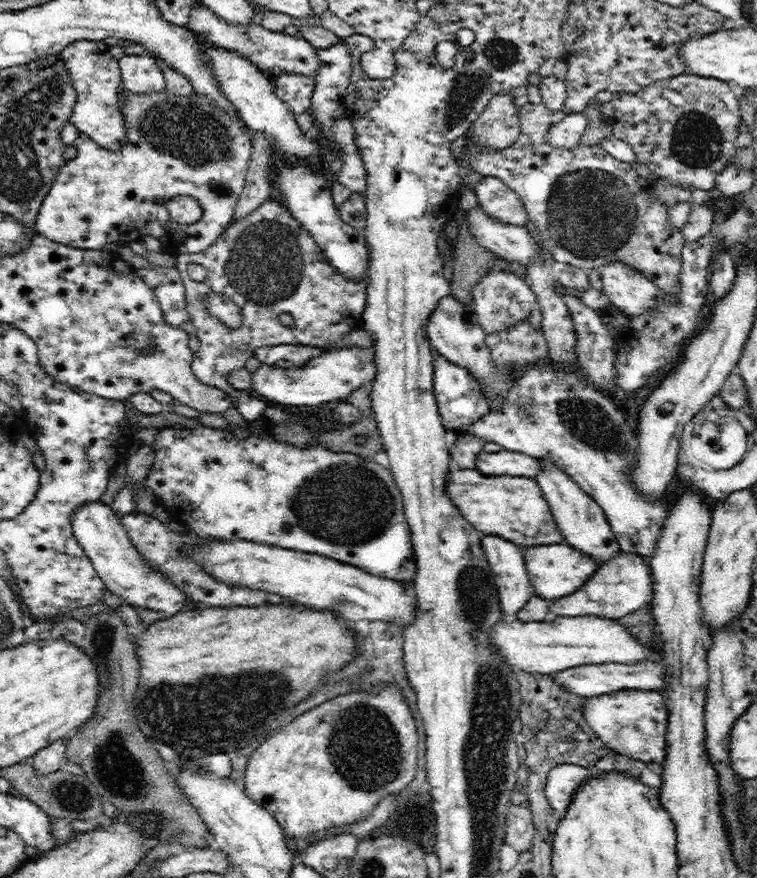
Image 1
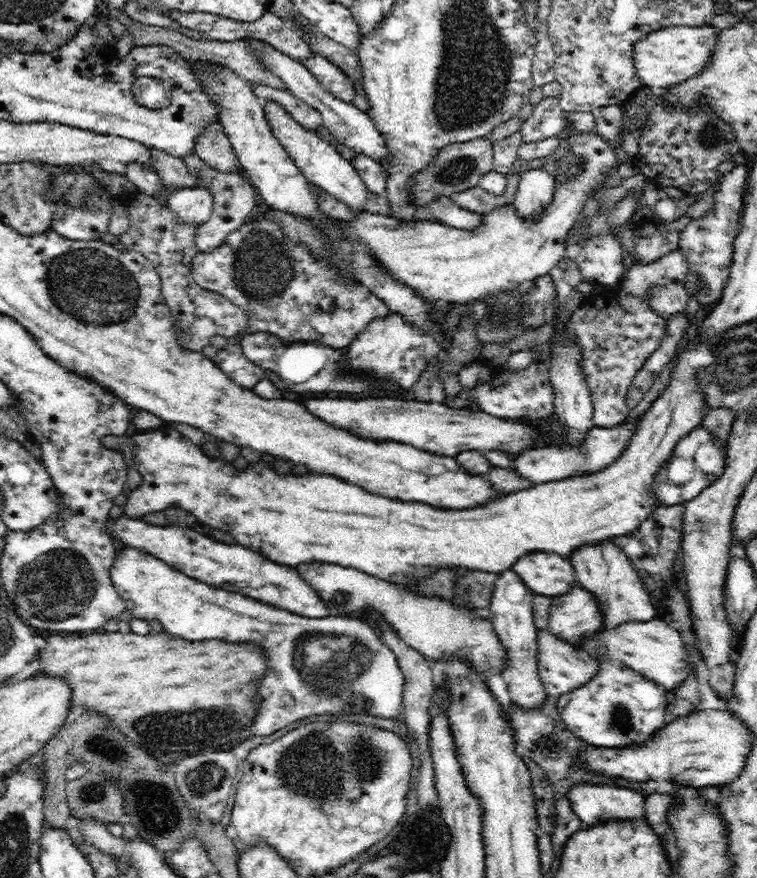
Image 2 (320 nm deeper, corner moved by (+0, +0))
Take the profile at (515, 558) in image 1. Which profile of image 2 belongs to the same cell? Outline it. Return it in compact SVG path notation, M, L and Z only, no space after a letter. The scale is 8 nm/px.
M506 570L506 572L498 573L498 580L494 580L494 590L492 592L492 600L486 612L491 620L494 632L498 635L500 642L506 649L507 663L501 672L501 676L508 684L510 700L516 706L530 710L530 708L538 708L540 704L546 702L548 693L544 689L538 670L538 629L534 622L533 616L533 598L535 592L524 586L524 582L520 580L520 576L514 570Z

